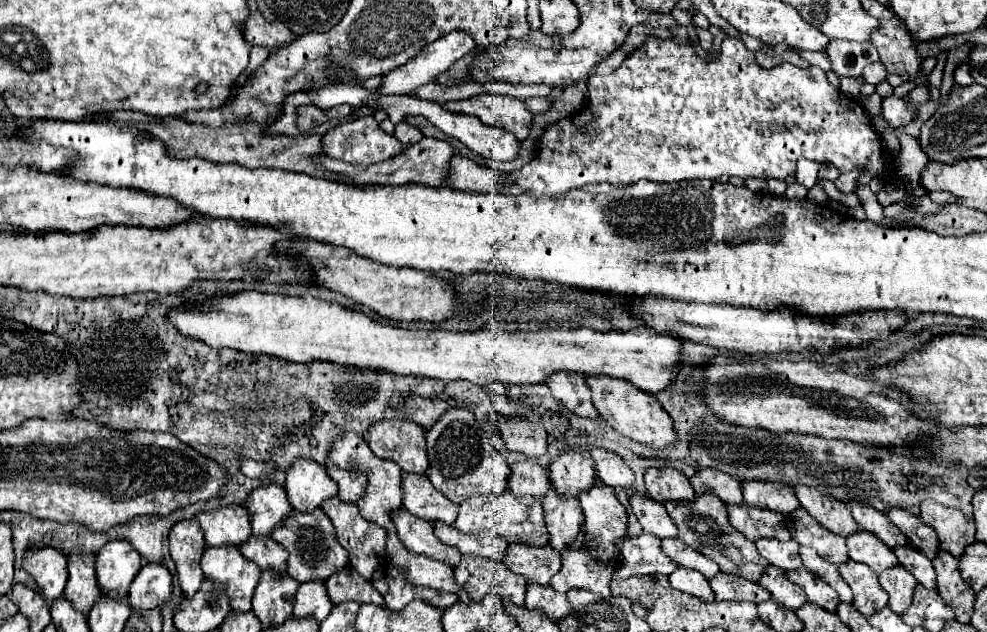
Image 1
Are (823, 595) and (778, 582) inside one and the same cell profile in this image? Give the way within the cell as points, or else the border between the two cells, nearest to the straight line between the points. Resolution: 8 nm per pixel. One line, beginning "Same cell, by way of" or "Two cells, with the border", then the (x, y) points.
Two cells, with the border (785, 572), (786, 577), (792, 583), (804, 589), (807, 602)

